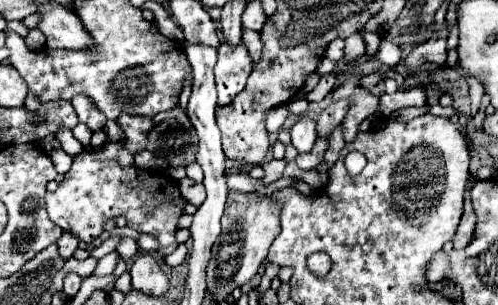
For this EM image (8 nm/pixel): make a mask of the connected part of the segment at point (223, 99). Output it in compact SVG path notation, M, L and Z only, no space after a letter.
M227 43L219 47L215 65L215 83L219 91L219 105L229 105L231 99L243 91L245 81L251 73L251 57L245 45L231 49Z

